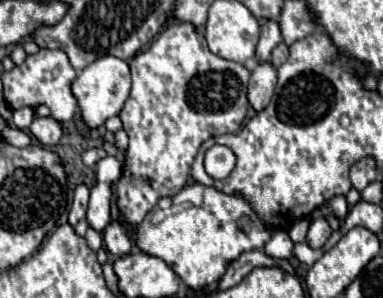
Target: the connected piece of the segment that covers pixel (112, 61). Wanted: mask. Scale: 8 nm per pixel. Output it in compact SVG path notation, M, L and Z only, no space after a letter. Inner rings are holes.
M105 55L105 57L99 57L97 61L93 61L89 67L85 67L77 75L77 79L73 83L73 95L79 101L83 121L91 129L97 129L109 117L119 115L119 111L125 105L125 99L127 99L129 91L131 91L131 73L129 73L127 61L123 61L119 57L113 57L113 55Z

